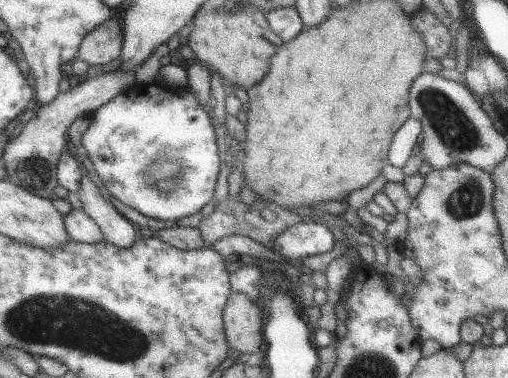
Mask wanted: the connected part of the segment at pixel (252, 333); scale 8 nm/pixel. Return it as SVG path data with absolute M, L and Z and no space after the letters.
M232 292L225 313L225 329L230 348L239 353L250 354L258 351L261 344L261 310L246 294Z

